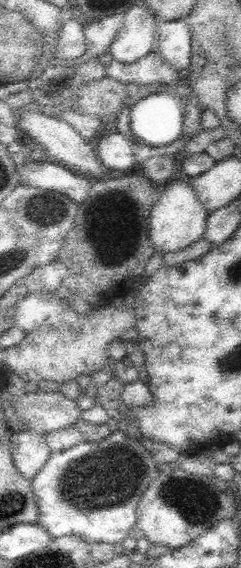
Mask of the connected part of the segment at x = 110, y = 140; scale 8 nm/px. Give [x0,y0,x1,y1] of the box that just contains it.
[95,132,135,170]

